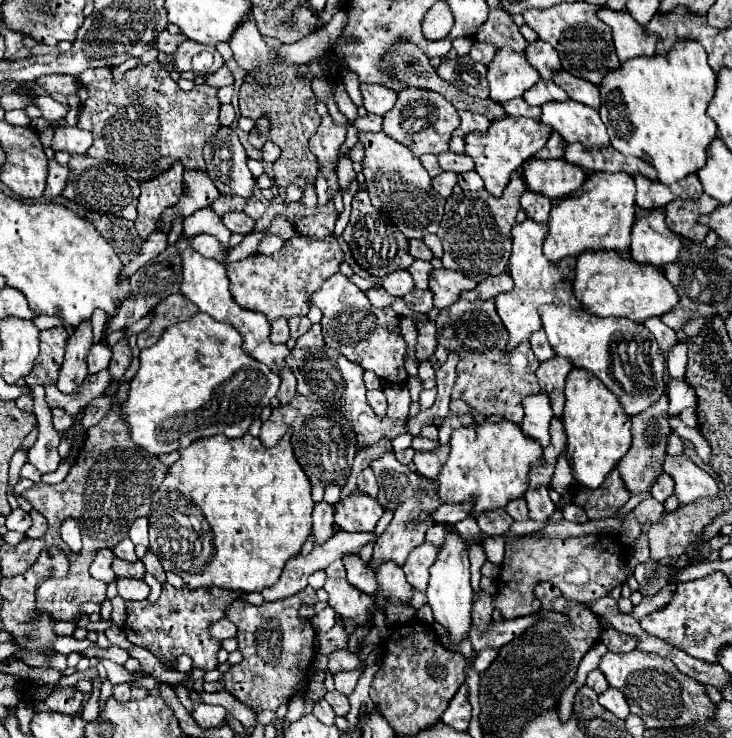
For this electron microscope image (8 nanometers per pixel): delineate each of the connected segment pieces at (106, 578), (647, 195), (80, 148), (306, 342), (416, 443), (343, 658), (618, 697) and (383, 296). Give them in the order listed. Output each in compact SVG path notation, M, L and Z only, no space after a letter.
M102 548L96 552L94 556L94 562L90 564L90 574L96 578L96 580L102 580L102 582L112 582L116 578L116 574L112 572L112 560L114 560L114 552L110 548Z
M636 174L634 180L636 180L636 190L638 190L636 192L636 204L640 208L646 208L646 210L664 208L670 200L676 198L672 188L660 184L658 180L652 182L652 180L648 180L646 176L640 176L640 174Z
M58 126L52 140L52 150L66 150L70 154L84 154L92 144L92 134L78 126Z
M312 324L312 328L296 340L296 346L300 346L300 348L322 348L324 340L320 334L320 324Z
M416 436L416 438L412 440L412 448L414 448L416 452L428 452L428 450L434 450L436 446L438 446L438 442L432 442L432 440L424 438L424 436Z
M336 650L328 654L328 670L340 672L340 670L354 670L360 664L358 654L352 654L348 650Z
M608 688L606 692L602 692L602 694L598 696L598 700L600 700L600 704L602 704L606 710L610 710L610 712L612 712L614 716L618 716L618 718L626 718L626 716L630 714L628 704L626 704L622 692L616 690L616 688Z
M374 286L370 290L364 290L364 294L368 296L368 300L372 302L374 308L384 308L384 306L390 306L394 302L394 298L388 292L384 292L382 286Z

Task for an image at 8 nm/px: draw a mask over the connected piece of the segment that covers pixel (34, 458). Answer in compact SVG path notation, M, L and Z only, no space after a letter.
M34 386L30 388L32 396L34 396L34 416L38 420L38 440L36 444L30 448L28 452L28 462L32 466L38 468L40 474L46 472L54 472L60 464L60 456L58 456L58 444L60 444L60 434L54 430L52 426L52 418L50 418L50 408L44 400L44 388L42 386Z

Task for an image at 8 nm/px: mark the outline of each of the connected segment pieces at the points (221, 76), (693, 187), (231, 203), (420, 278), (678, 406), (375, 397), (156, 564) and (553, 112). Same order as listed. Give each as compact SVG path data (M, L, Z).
M224 64L218 72L214 72L214 74L208 74L206 76L206 82L208 84L212 84L212 86L230 86L230 84L234 84L234 78L232 78L232 72L230 72L230 68Z
M696 174L686 176L686 198L696 198L702 196L702 184Z
M220 194L216 198L216 202L212 202L212 210L222 216L224 212L232 212L232 210L244 210L248 204L248 200L240 198L240 196L228 196L228 194Z
M416 260L416 262L408 268L408 272L412 274L416 288L420 288L420 290L422 290L422 288L428 288L428 276L430 276L430 272L432 272L432 264L430 264L430 262Z
M668 378L666 382L666 392L670 398L670 416L678 416L684 408L696 406L696 394L690 388L690 384L686 384L686 380L674 380Z
M370 390L366 392L366 400L370 404L370 408L380 414L380 416L386 416L386 396L382 390Z
M146 552L146 556L142 558L142 562L144 562L144 566L146 566L146 572L150 572L152 576L156 576L160 582L164 582L166 580L166 574L164 574L164 570L162 570L162 564L160 564L160 560L158 560L158 556L154 554L154 552Z
M576 100L550 102L542 104L540 108L540 120L544 124L550 124L558 134L562 134L568 144L582 142L586 148L610 144L604 122L594 108L588 108L586 104L580 104Z

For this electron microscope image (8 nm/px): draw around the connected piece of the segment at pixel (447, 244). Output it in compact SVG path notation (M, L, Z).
M514 172L510 184L504 188L502 198L492 196L488 190L478 192L458 192L446 200L446 212L450 212L438 228L438 236L444 244L442 264L448 270L462 272L474 282L488 276L502 274L508 266L508 256L512 250L512 226L516 224L516 214L520 210L520 196L526 190L524 178Z

